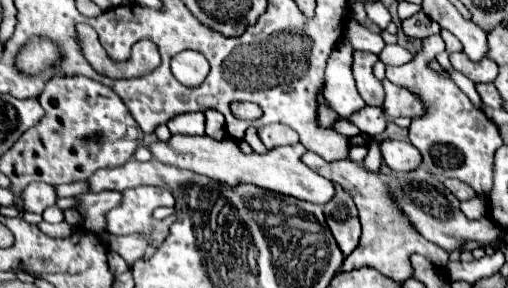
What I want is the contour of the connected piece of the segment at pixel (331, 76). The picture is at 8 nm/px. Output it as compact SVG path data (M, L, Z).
M342 38L342 42L336 44L336 48L332 50L324 74L323 96L342 116L350 116L352 112L366 106L366 102L356 90L356 82L352 76L352 54L354 48L350 40Z

